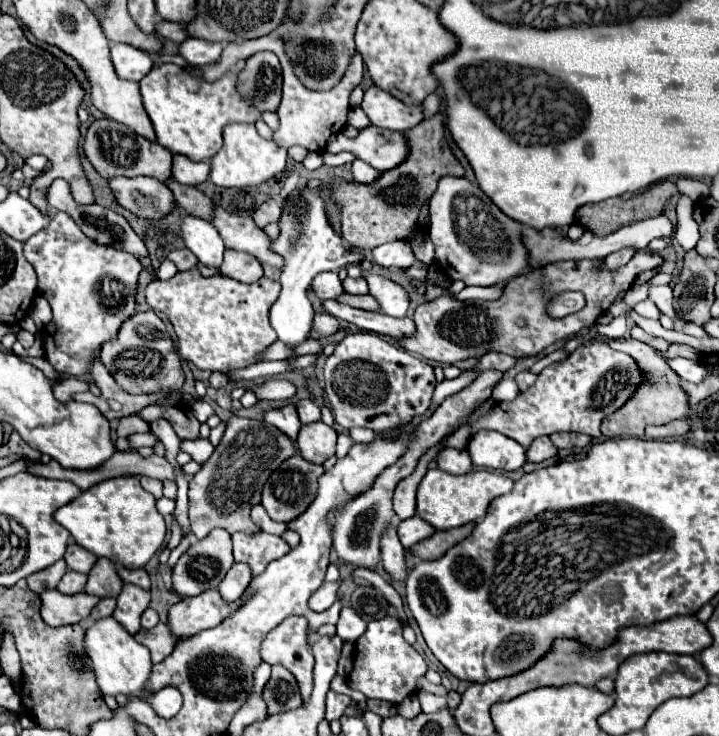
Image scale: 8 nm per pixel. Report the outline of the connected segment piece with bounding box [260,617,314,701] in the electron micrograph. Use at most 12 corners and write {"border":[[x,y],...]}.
{"border":[[288,617],[262,641],[268,665],[296,677],[302,699],[312,693],[314,655],[308,621]]}

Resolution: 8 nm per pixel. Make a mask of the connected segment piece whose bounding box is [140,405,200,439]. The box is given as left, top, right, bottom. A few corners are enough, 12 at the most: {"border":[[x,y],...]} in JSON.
{"border":[[146,407],[144,421],[168,419],[182,439],[196,439],[200,423],[182,407]]}

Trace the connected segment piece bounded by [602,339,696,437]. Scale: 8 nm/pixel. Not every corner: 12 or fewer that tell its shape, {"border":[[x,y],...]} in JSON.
{"border":[[636,339],[608,345],[630,353],[646,375],[604,437],[644,437],[648,425],[696,415],[680,377]]}

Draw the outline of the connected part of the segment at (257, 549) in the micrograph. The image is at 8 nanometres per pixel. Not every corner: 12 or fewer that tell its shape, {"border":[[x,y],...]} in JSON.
{"border":[[234,533],[234,561],[260,575],[290,551],[282,537]]}

